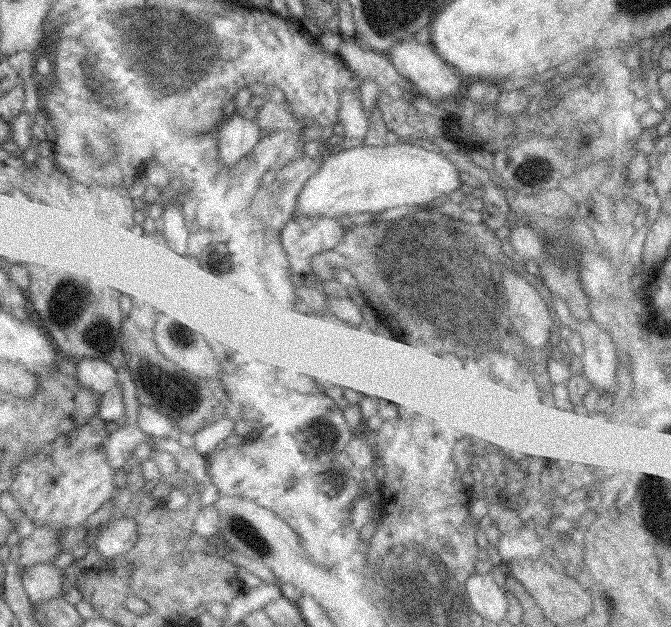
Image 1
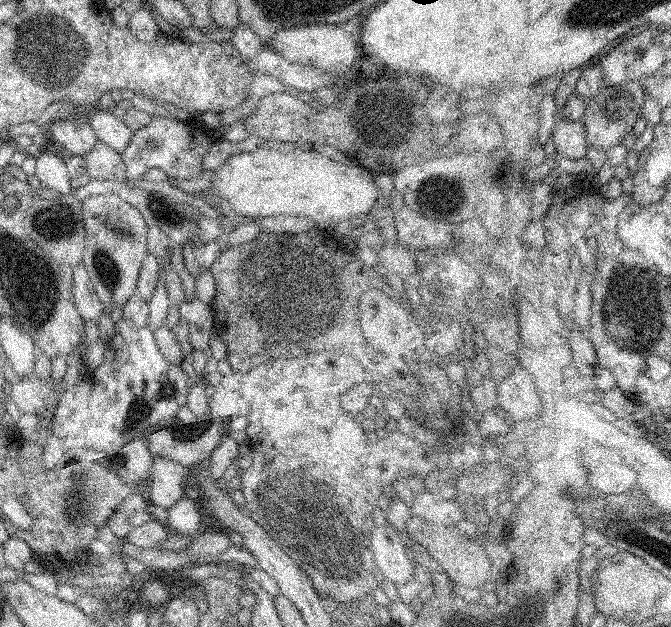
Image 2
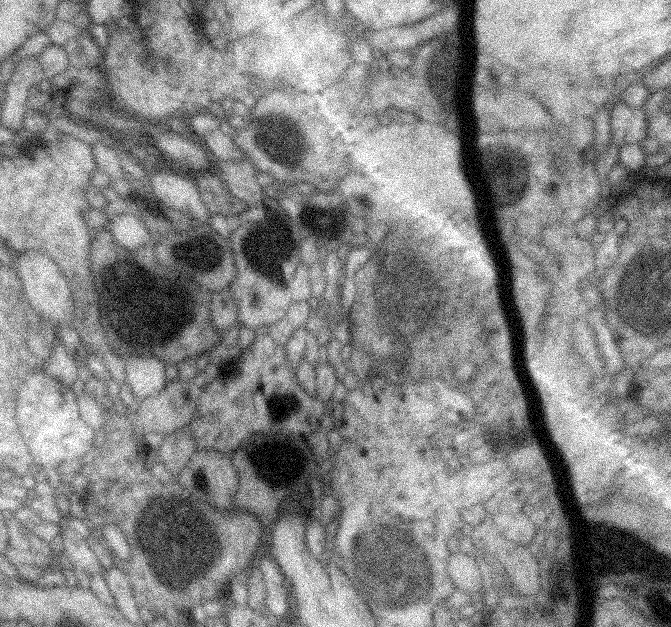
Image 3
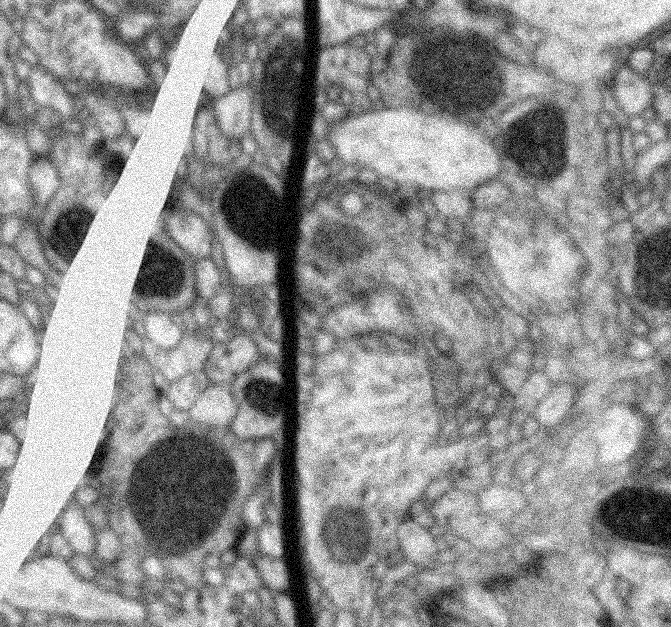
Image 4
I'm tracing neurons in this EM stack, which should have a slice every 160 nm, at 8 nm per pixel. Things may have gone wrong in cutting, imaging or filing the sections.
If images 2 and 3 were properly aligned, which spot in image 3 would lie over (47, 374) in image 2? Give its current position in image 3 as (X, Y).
(167, 383)

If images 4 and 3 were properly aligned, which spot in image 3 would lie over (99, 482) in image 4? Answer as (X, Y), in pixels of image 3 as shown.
(101, 522)

